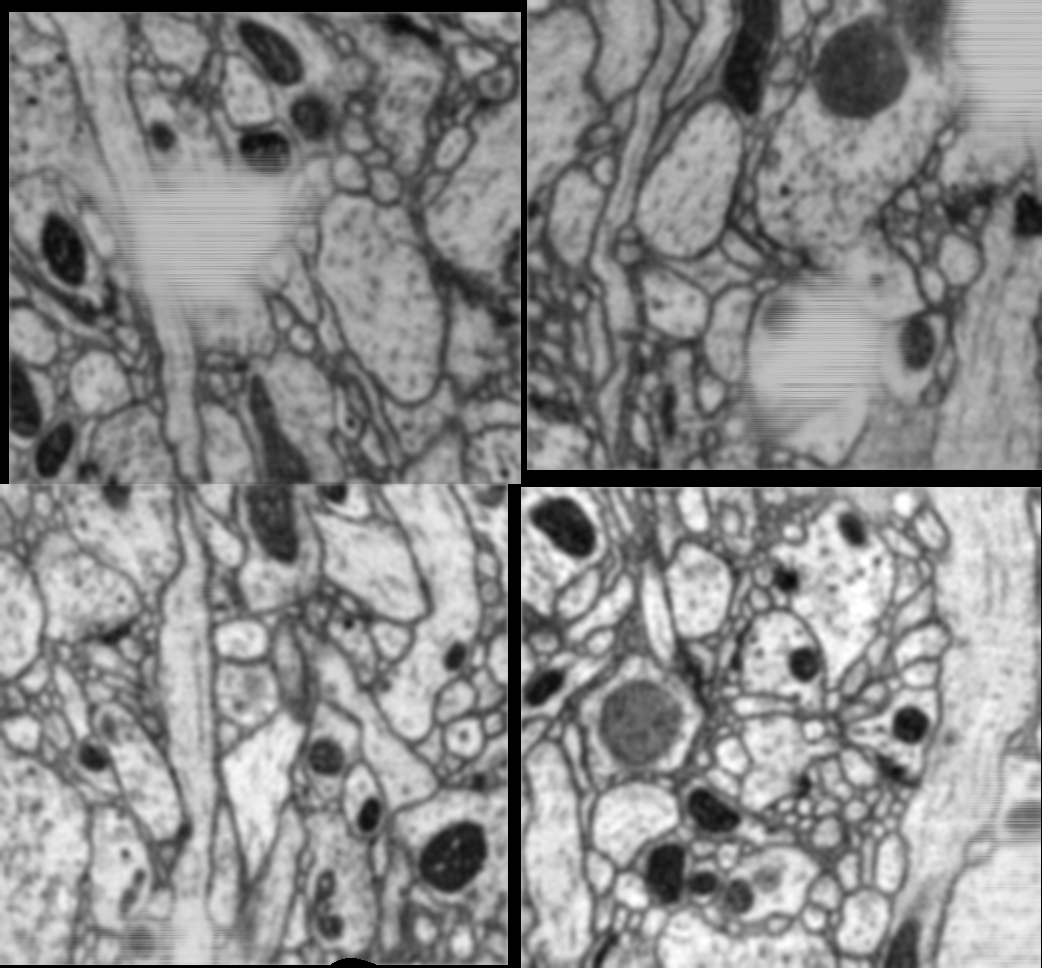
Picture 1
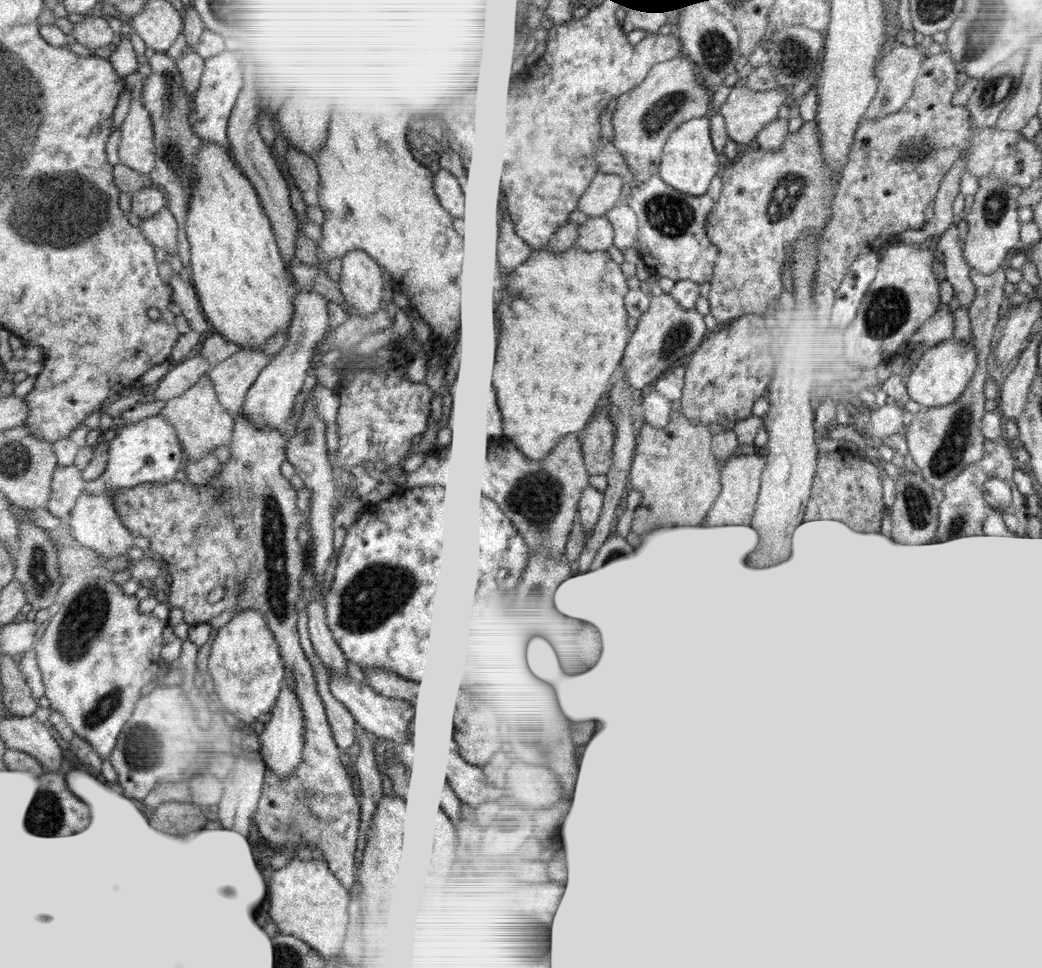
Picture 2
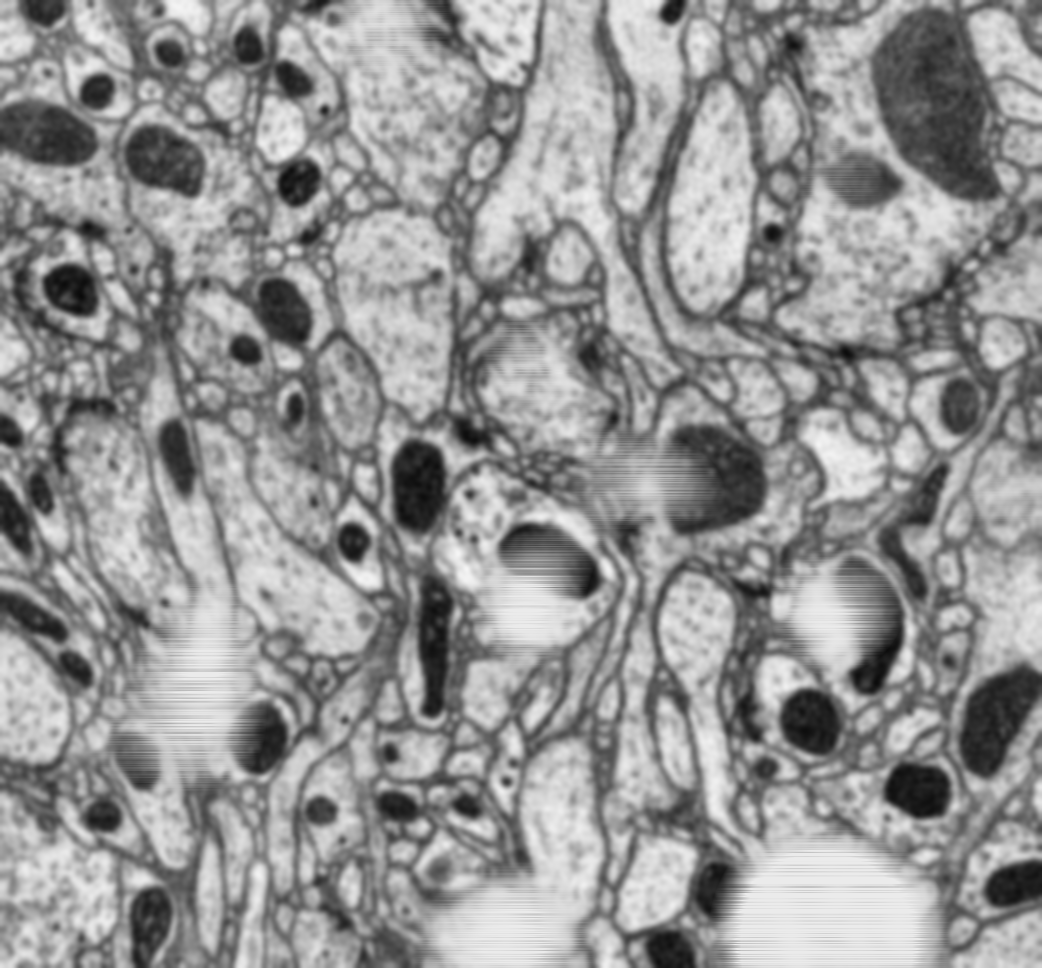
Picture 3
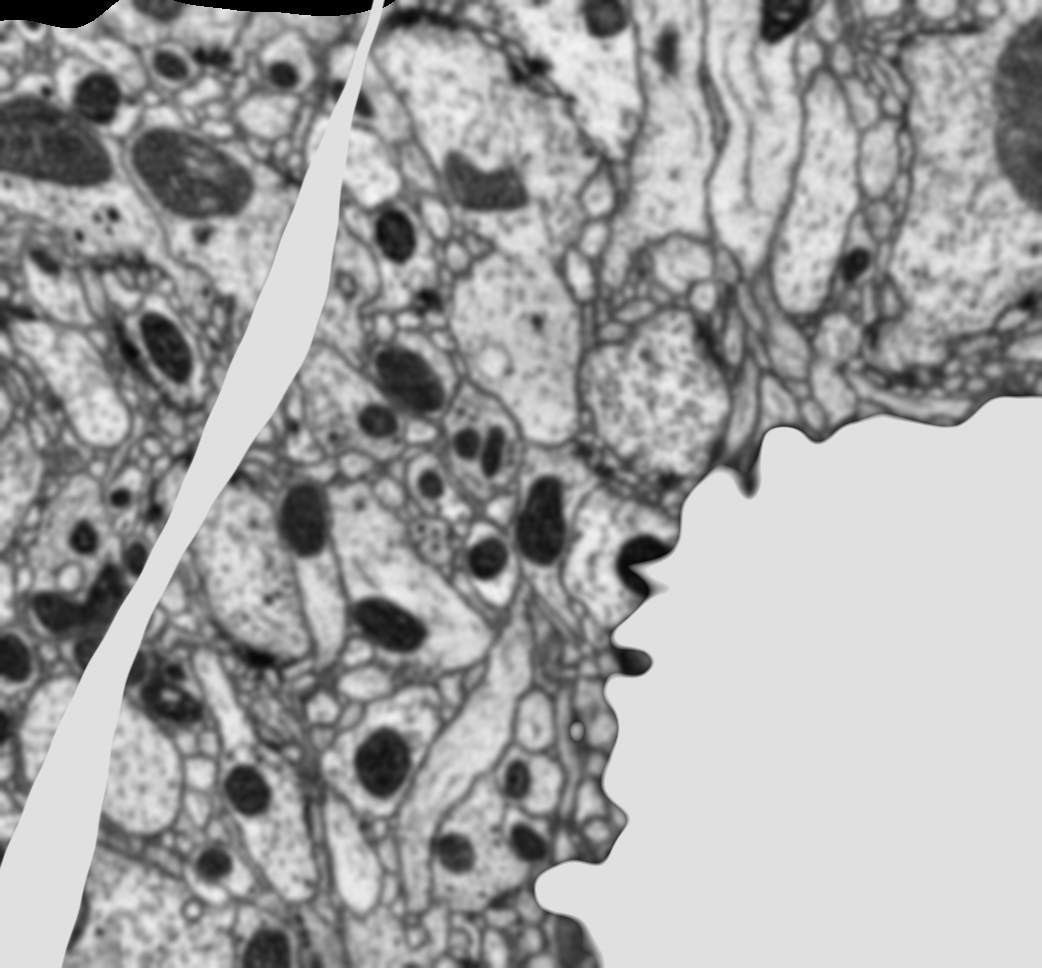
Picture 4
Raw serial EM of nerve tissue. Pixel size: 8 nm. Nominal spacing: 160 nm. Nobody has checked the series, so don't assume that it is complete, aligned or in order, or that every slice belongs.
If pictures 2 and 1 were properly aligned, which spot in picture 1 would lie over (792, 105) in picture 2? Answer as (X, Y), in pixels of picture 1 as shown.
(144, 39)

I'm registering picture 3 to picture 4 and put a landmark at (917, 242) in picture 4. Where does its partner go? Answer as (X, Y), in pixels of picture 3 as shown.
(829, 220)

